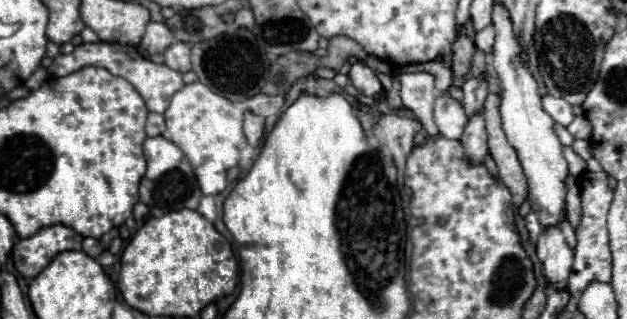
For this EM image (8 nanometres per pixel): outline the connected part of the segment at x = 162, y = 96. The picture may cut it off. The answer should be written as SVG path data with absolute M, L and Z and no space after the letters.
M94 42L94 44L80 44L74 48L72 54L64 56L64 54L58 54L52 62L52 66L48 68L52 76L68 76L84 66L100 66L100 68L106 68L110 70L114 76L120 76L124 80L128 80L138 92L140 96L144 98L146 102L146 108L150 112L158 112L162 114L166 108L168 108L168 102L172 98L172 94L176 94L184 82L182 82L182 74L168 68L166 64L154 64L150 62L148 58L140 56L136 52L134 46L122 46L122 44L108 44L108 42Z

